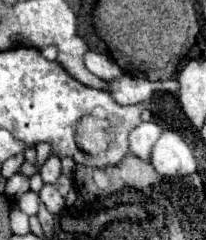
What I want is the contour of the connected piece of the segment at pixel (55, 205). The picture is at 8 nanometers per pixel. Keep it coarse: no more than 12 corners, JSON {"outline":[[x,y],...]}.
{"outline":[[52,184],[40,190],[40,202],[44,202],[52,214],[66,206],[64,198]]}

